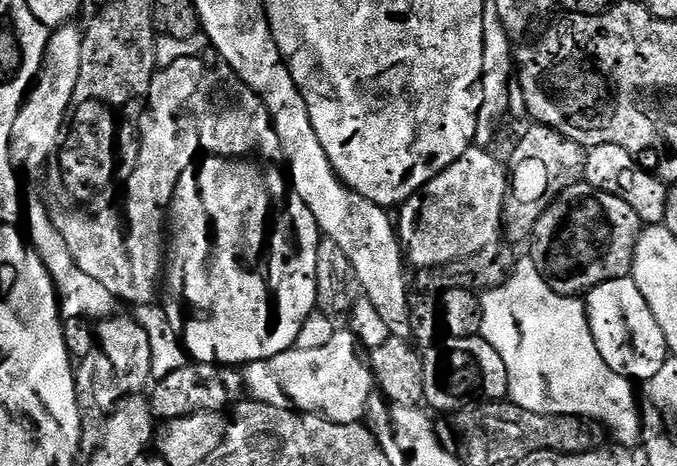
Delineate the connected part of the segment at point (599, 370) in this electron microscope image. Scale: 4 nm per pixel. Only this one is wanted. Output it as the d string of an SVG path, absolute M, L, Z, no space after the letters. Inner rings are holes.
M530 258L516 261L516 269L509 274L504 283L491 288L480 296L482 306L482 330L480 335L506 362L508 375L507 399L522 410L530 410L543 416L575 416L578 420L601 424L608 428L615 443L629 450L644 436L644 420L640 417L640 404L636 401L633 381L626 376L619 376L598 354L594 334L590 334L588 313L583 299L563 296L554 290L538 274L538 266Z

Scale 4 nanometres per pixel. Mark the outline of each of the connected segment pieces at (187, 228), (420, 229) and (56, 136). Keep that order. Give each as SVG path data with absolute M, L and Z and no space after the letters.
M205 155L199 163L182 173L172 195L170 231L166 236L166 283L162 288L162 300L164 296L162 307L164 313L170 318L170 326L181 339L184 351L197 364L247 366L259 360L274 358L295 345L298 330L302 330L302 322L306 322L310 313L317 311L316 271L318 270L318 246L322 233L316 225L314 214L310 214L306 202L292 191L289 177L281 169L281 173L276 169L279 167L269 167L272 169L267 172L266 169L259 168L264 166L259 163L251 164L252 162L248 158Z
M471 147L423 192L412 196L399 209L398 235L409 265L435 270L458 258L478 254L482 246L497 243L502 232L504 199L510 191L510 176L491 156L488 148Z
M69 22L51 33L40 74L14 121L14 132L10 134L10 158L16 166L25 164L28 168L43 169L51 158L52 151L60 143L60 133L64 131L64 121L68 119L74 86L78 86L78 70L82 66L84 33L74 25L75 23Z

